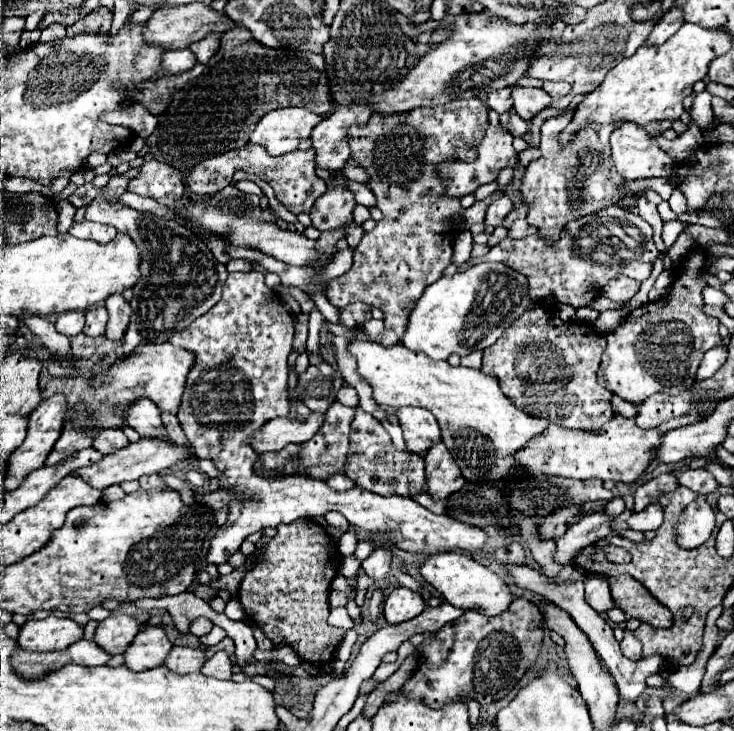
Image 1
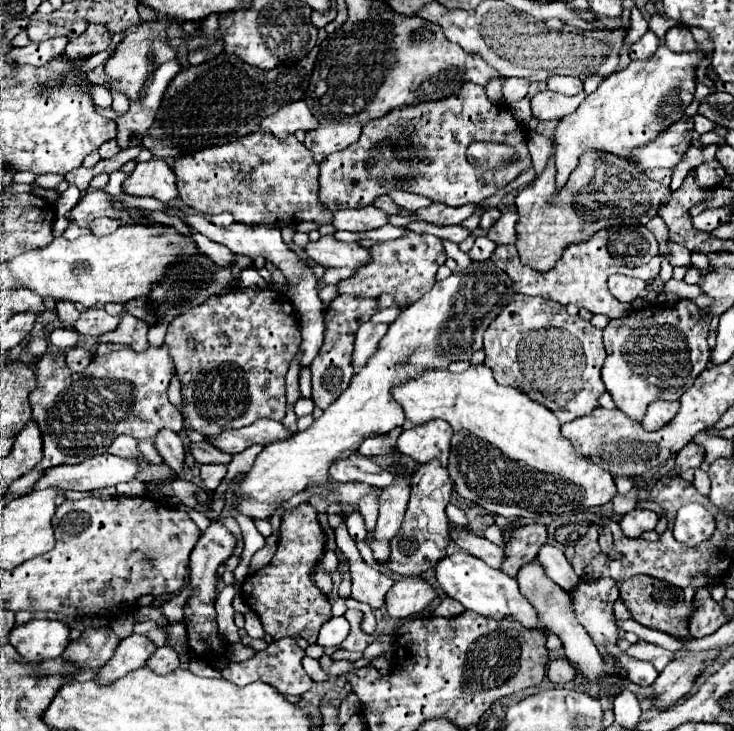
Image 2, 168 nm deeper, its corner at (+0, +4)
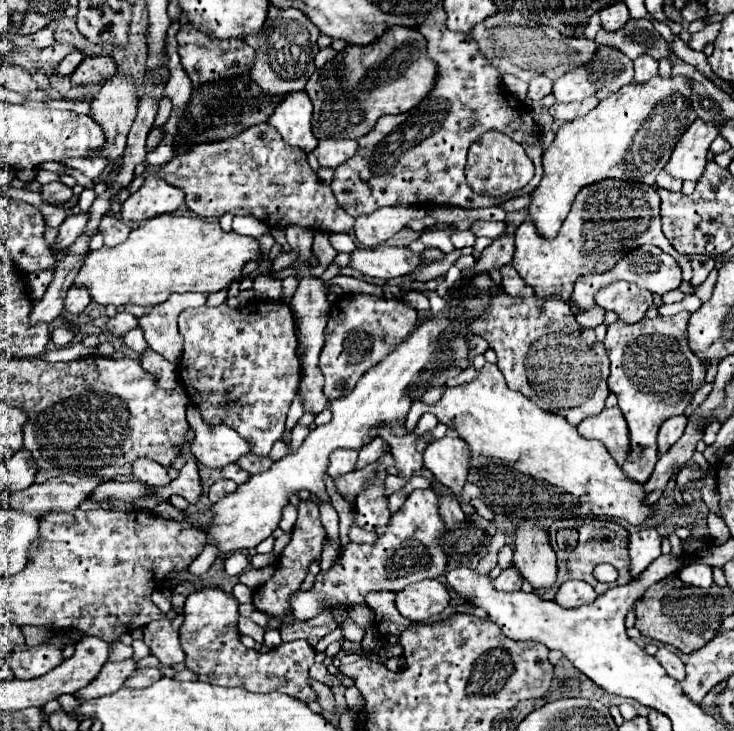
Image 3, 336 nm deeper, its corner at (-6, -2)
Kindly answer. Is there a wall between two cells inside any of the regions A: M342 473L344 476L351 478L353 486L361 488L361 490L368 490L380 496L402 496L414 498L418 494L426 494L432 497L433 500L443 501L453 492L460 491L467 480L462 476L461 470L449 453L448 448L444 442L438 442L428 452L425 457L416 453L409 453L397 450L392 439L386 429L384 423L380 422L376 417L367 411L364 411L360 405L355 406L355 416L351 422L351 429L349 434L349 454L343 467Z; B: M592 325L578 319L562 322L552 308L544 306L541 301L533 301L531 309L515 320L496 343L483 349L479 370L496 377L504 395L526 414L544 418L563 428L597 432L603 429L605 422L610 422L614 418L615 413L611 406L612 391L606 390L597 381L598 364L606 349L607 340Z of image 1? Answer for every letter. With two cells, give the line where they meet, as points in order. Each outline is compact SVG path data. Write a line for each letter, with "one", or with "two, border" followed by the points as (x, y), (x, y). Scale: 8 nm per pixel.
A: two, border (424, 457), (425, 475), (427, 492)
B: one

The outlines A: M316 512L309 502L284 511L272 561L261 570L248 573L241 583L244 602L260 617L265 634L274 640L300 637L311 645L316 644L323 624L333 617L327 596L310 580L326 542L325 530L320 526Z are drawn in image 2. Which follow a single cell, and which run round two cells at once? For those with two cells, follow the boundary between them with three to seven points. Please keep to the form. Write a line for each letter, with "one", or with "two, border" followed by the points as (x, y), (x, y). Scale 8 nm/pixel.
A: one

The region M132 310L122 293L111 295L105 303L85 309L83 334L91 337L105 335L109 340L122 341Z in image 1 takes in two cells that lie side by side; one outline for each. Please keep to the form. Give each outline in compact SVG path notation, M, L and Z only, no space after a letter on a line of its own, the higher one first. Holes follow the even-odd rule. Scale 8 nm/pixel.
M122 293L106 298L104 305L108 311L105 336L112 341L122 341L132 315L131 306Z
M103 303L95 305L90 309L85 309L83 334L91 337L105 335L107 320L108 311Z

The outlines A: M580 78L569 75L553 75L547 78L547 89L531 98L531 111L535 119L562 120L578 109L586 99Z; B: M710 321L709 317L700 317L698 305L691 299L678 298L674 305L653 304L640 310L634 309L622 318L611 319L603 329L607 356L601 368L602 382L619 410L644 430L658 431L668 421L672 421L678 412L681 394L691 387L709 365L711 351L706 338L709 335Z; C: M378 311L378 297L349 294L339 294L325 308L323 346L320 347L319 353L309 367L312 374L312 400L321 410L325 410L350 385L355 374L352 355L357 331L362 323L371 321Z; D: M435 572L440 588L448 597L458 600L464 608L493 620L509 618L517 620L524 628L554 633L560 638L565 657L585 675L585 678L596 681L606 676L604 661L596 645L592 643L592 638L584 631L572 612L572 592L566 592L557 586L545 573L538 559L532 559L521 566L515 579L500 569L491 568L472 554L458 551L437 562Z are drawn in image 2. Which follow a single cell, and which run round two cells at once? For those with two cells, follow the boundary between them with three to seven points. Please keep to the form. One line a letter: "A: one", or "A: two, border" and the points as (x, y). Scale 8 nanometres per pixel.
A: two, border (547, 89), (565, 95), (574, 95), (583, 91)
B: two, border (678, 401), (664, 399), (652, 401), (646, 408), (641, 424)
C: one
D: two, border (516, 579), (520, 593), (535, 609), (539, 622), (548, 631)

